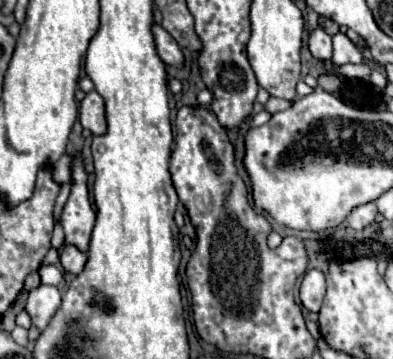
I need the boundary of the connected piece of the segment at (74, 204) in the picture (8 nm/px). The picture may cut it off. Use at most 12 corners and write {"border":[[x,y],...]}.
{"border":[[80,156],[62,210],[66,244],[88,250],[96,214],[88,200]]}

